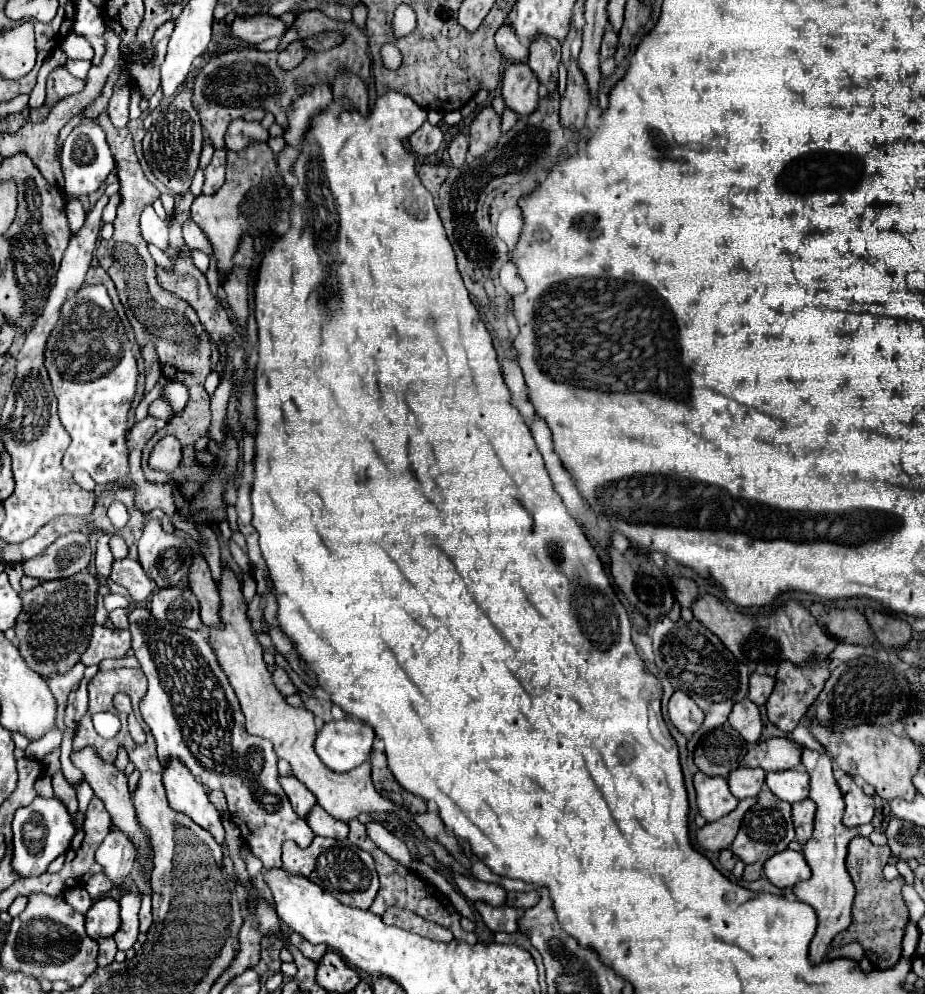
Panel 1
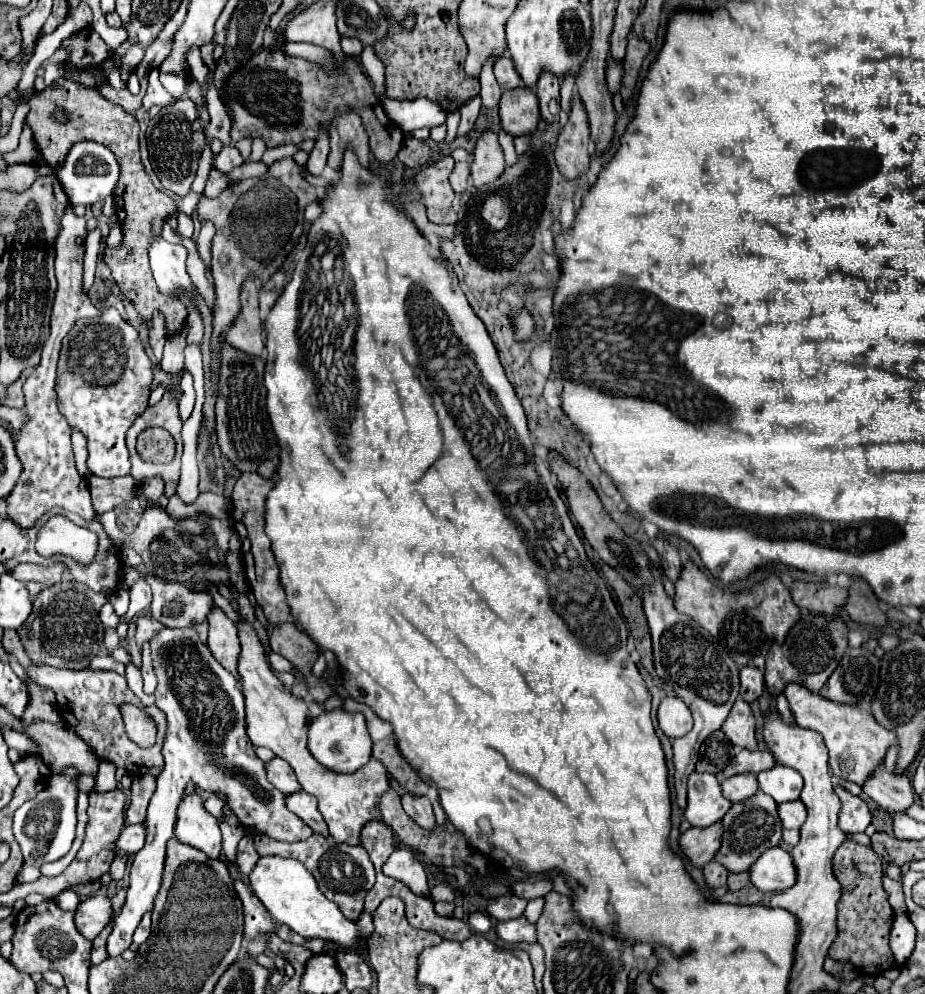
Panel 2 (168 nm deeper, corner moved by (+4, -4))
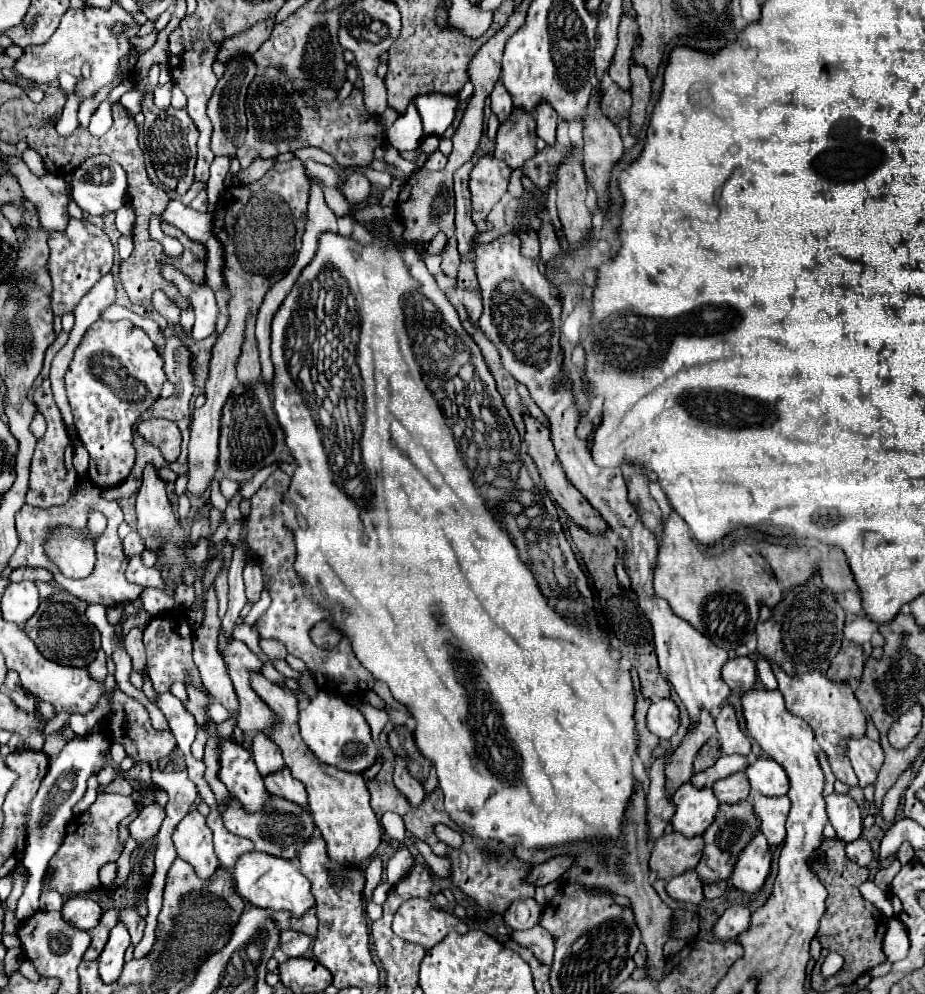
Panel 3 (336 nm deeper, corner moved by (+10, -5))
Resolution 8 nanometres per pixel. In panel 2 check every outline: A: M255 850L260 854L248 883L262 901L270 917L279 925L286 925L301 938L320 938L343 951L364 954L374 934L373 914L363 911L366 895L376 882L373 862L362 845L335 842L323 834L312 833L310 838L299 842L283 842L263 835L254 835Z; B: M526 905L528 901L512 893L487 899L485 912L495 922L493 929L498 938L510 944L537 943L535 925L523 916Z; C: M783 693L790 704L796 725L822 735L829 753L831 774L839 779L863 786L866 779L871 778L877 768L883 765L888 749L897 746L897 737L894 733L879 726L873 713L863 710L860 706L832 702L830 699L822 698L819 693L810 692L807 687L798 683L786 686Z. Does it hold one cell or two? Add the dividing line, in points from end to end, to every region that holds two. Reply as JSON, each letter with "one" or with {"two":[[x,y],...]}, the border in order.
{"A":{"two":[[260,857],[281,855],[297,859],[319,889],[345,917],[355,919],[362,910]]},"B":{"two":[[522,916],[513,917],[509,920],[497,920],[495,922]]},"C":"one"}

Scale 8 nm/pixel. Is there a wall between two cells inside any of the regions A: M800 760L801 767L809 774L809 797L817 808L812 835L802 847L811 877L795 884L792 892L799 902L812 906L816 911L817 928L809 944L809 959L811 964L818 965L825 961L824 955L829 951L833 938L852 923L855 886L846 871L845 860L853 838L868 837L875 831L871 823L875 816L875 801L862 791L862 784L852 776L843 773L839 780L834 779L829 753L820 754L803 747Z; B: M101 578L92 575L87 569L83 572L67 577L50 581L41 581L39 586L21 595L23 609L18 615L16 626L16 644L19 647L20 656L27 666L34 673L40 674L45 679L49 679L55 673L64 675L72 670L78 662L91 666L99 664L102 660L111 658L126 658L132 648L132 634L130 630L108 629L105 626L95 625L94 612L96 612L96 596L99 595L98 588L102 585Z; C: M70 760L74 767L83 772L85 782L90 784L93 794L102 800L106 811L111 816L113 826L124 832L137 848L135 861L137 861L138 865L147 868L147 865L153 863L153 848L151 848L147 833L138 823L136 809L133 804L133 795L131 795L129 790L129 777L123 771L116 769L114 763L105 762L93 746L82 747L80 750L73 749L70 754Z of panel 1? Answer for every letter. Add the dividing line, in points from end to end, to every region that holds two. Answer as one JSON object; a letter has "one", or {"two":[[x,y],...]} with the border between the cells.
{"A":{"two":[[837,780],[837,786],[841,791],[844,803],[842,821],[849,826],[870,822]]},"B":{"two":[[94,624],[88,647],[80,657],[81,661]]},"C":"one"}

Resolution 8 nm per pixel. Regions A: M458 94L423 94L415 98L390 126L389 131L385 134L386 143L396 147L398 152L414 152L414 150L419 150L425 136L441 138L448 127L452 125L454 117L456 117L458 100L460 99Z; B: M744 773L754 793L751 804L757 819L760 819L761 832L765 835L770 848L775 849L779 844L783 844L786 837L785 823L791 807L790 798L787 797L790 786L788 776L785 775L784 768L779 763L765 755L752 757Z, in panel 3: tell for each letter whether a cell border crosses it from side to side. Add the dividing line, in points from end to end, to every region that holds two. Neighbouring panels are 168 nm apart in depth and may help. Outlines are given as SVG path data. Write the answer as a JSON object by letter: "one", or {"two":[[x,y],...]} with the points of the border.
{"A":{"two":[[413,101],[419,112],[421,128],[425,135]]},"B":{"two":[[754,793],[766,796],[786,795]]}}

